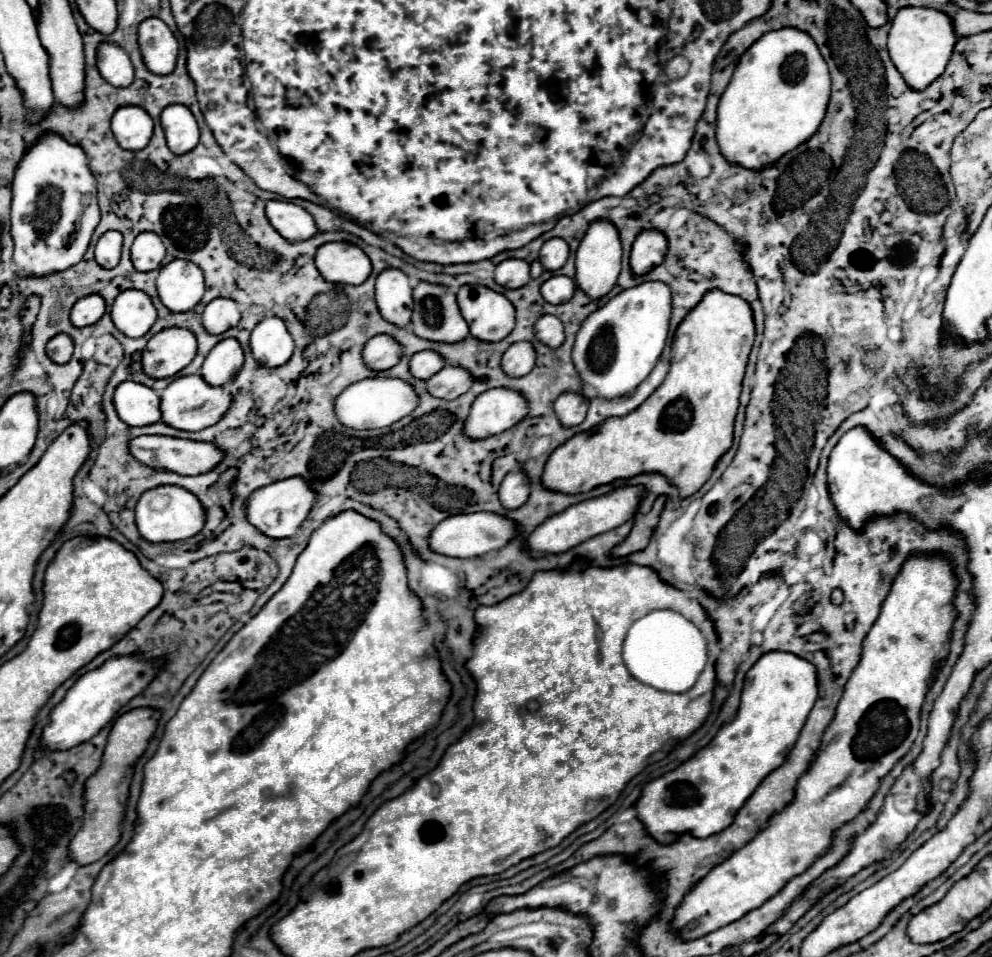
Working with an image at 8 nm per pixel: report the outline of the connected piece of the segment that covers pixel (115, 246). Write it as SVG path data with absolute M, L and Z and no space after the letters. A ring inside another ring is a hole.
M106 232L96 244L96 262L106 270L118 266L120 248L122 248L122 234L120 232Z

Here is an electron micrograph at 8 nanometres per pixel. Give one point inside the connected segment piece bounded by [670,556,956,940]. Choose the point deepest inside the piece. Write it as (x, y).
(876, 721)

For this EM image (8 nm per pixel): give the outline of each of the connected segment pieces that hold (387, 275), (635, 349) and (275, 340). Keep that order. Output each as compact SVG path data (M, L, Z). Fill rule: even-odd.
M388 268L378 274L376 304L386 322L398 324L398 328L408 326L414 306L410 278L396 268Z
M644 282L622 290L584 320L576 334L572 360L588 394L594 392L594 396L614 400L630 396L642 384L664 350L670 308L670 288L662 282Z
M268 316L260 320L252 330L250 350L254 360L258 360L258 364L266 368L276 368L290 360L294 350L294 340L280 318Z

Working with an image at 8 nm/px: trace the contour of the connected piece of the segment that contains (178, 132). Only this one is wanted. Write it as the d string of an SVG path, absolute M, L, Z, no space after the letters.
M172 104L164 108L160 116L160 124L166 134L168 148L174 154L186 154L198 144L198 138L200 138L198 124L186 106Z

